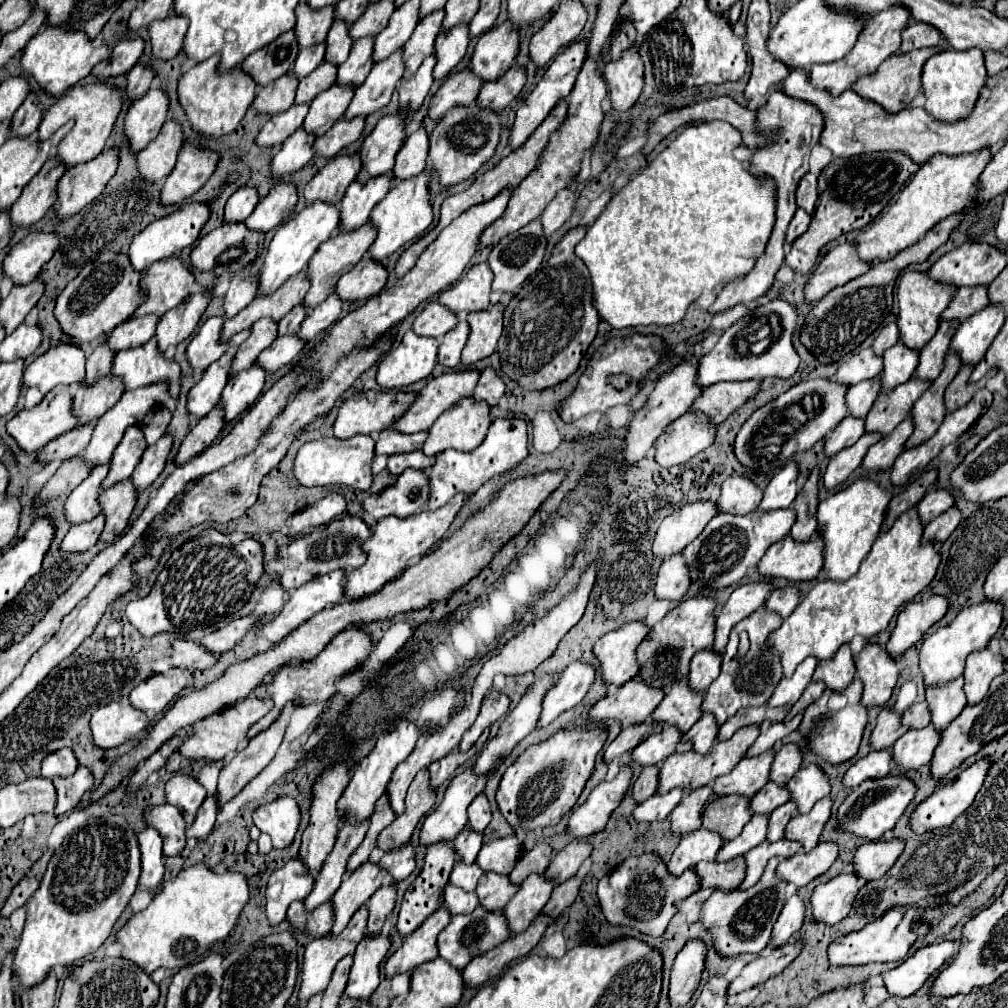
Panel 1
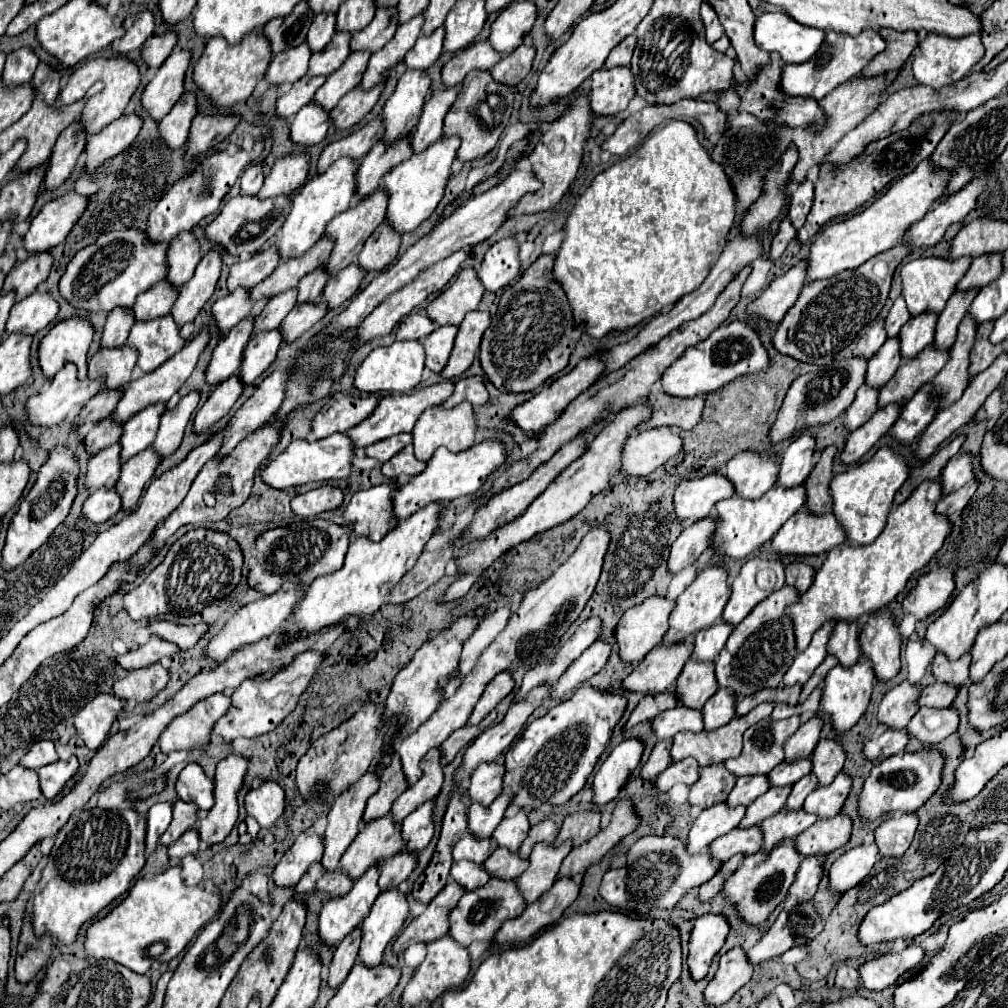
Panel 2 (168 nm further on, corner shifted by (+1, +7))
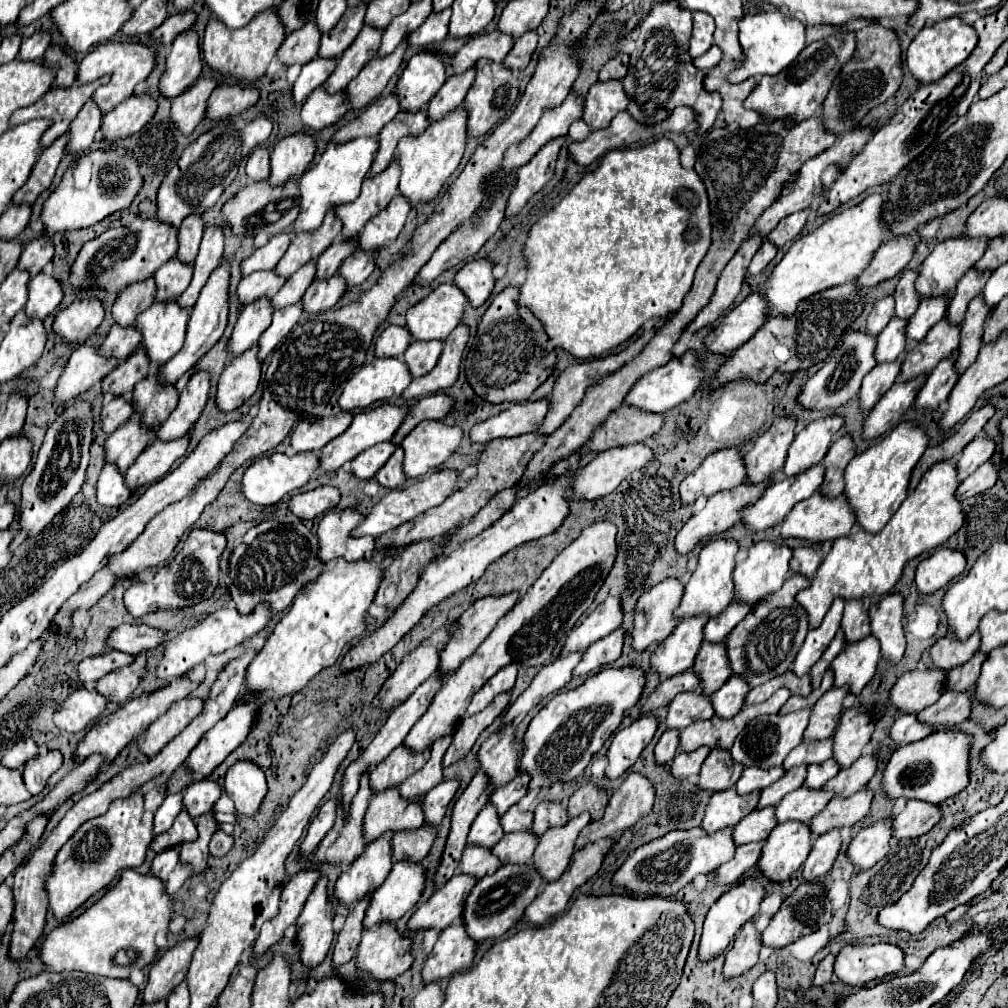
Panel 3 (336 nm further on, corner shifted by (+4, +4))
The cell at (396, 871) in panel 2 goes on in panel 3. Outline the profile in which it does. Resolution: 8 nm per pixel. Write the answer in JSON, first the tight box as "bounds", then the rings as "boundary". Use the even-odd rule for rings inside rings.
{"bounds":[392,826,436,862],"boundary":[[[422,826],[412,832],[396,832],[392,836],[394,862],[400,862],[400,860],[422,862],[424,856],[430,852],[434,838],[436,838],[436,828],[432,826]]]}

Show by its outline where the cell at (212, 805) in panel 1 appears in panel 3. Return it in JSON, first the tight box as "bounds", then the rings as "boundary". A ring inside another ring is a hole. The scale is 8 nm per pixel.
{"bounds":[152,848,180,880],"boundary":[[[168,848],[160,854],[156,854],[154,862],[152,862],[152,872],[162,878],[162,880],[168,880],[168,874],[176,868],[176,864],[180,862],[180,852],[178,848]]]}

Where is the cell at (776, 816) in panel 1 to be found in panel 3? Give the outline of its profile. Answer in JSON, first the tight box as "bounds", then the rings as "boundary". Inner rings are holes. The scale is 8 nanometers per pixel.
{"bounds":[804,758,838,788],"boundary":[[[832,758],[826,760],[824,764],[812,764],[812,766],[808,768],[804,786],[808,786],[808,788],[820,788],[820,786],[824,786],[830,778],[834,778],[836,774],[838,774],[838,766],[836,766],[836,762],[834,762]]]}

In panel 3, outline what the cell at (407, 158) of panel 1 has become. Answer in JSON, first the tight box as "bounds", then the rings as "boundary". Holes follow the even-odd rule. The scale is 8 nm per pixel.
{"bounds":[428,68,474,122],"boundary":[[[474,68],[466,70],[464,74],[454,74],[450,76],[444,86],[436,92],[436,96],[428,102],[428,122],[436,122],[436,120],[442,120],[448,112],[454,112],[454,108],[458,108],[464,98],[466,98],[466,92],[470,90],[472,82],[474,82]]]}

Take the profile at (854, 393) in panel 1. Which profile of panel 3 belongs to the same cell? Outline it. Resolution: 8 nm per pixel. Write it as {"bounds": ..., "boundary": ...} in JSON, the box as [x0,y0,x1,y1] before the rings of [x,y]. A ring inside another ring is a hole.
{"bounds":[874,318,906,364],"boundary":[[[892,318],[890,324],[880,332],[880,336],[876,338],[876,350],[874,350],[874,358],[878,364],[896,362],[900,354],[904,354],[906,350],[904,326],[906,326],[906,320]]]}

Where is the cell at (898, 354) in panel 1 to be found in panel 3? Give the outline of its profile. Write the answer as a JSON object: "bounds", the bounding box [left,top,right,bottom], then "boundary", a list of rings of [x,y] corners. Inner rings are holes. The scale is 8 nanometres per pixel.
{"bounds":[906,298,946,342],"boundary":[[[922,298],[916,314],[906,324],[906,338],[910,342],[920,342],[928,330],[946,316],[946,298]]]}

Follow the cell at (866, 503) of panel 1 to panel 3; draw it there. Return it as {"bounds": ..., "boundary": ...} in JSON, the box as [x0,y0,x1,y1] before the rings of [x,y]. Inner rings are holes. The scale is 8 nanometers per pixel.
{"bounds":[844,422,928,534],"boundary":[[[900,422],[888,436],[884,436],[878,444],[870,446],[866,452],[854,456],[844,470],[844,496],[854,512],[856,524],[870,532],[878,534],[892,514],[900,508],[902,500],[906,498],[906,488],[912,476],[916,462],[922,458],[928,446],[928,436],[922,428]]]}

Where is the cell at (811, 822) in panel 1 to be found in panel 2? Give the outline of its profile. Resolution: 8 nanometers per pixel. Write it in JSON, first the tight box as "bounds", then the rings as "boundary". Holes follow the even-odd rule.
{"bounds":[803,773,853,819],"boundary":[[[839,773],[833,783],[825,785],[825,787],[819,787],[815,789],[807,799],[805,799],[805,805],[803,809],[809,809],[809,813],[817,813],[819,817],[823,819],[829,819],[833,817],[835,813],[841,811],[849,791],[853,787],[853,779],[851,775],[847,773]]]}

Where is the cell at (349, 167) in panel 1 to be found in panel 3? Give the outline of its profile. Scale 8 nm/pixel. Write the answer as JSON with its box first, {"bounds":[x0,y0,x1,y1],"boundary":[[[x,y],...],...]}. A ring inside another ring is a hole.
{"bounds":[332,94,400,144],"boundary":[[[394,94],[386,96],[386,98],[378,98],[368,108],[364,108],[356,120],[348,122],[346,126],[342,126],[332,136],[332,142],[334,144],[346,144],[348,140],[356,140],[360,136],[378,136],[380,130],[398,112],[400,112],[400,106],[398,106],[398,98]]]}

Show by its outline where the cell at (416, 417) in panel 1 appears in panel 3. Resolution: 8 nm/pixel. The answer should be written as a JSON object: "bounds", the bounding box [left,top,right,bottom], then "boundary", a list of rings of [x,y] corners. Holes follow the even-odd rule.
{"bounds":[320,404,410,470],"boundary":[[[380,404],[372,410],[366,412],[358,412],[352,420],[352,424],[348,426],[346,432],[342,432],[340,436],[336,436],[336,440],[330,440],[322,450],[320,450],[320,468],[322,470],[338,470],[344,462],[350,462],[356,454],[360,454],[362,450],[378,444],[378,442],[388,442],[392,440],[392,436],[398,432],[404,416],[408,416],[410,406],[392,406],[392,404]]]}

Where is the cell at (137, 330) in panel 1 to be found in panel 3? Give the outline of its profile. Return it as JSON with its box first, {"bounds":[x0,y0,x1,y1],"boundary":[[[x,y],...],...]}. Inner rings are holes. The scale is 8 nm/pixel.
{"bounds":[154,260,192,302],"boundary":[[[170,260],[168,264],[160,266],[154,274],[156,282],[156,302],[178,298],[190,284],[192,278],[192,266],[180,264],[178,260]]]}

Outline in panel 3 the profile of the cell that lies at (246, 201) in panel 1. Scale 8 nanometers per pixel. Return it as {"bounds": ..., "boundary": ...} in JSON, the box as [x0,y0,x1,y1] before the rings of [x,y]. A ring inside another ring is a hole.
{"bounds":[246,148,270,182],"boundary":[[[256,148],[246,162],[246,174],[250,180],[260,182],[270,176],[270,152],[266,148]]]}

